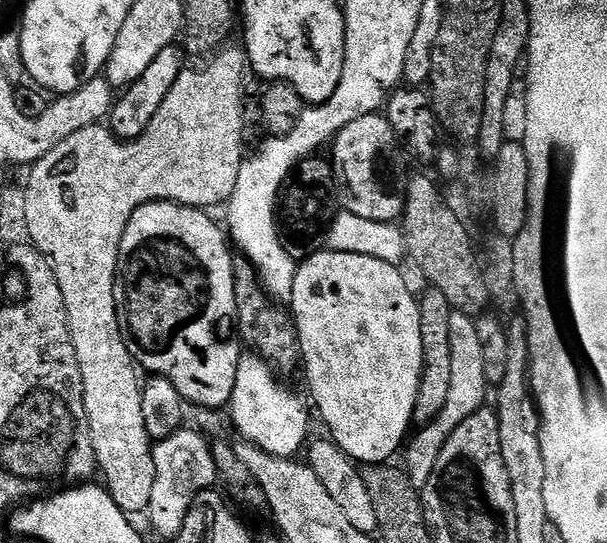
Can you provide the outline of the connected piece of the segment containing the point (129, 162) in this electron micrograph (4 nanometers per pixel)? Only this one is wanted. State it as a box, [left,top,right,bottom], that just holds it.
[24,45,246,516]

